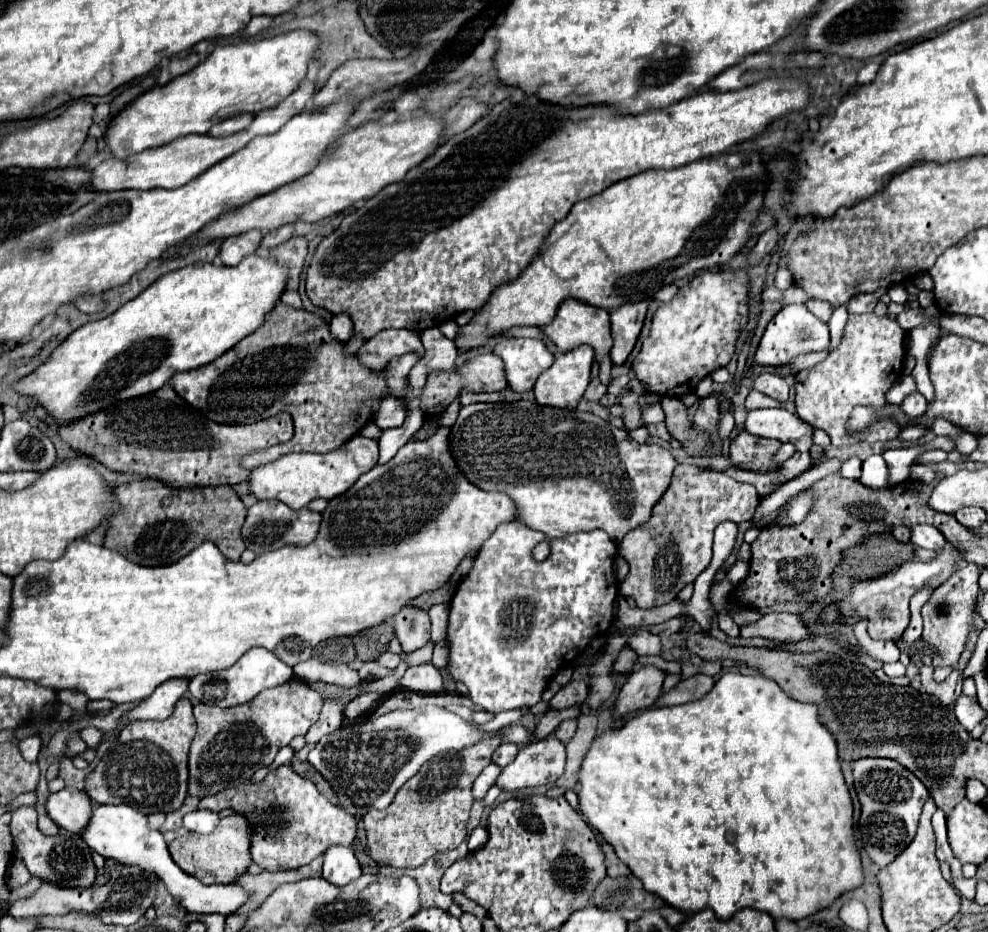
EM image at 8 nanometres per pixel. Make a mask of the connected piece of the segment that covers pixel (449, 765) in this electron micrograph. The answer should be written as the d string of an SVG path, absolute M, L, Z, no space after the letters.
M485 736L463 750L437 754L423 764L419 774L411 778L403 790L399 790L387 810L369 810L363 816L363 824L371 858L397 868L417 868L431 856L457 848L467 838L469 810L475 800L471 786L481 770L491 764L491 756L499 744L499 736Z

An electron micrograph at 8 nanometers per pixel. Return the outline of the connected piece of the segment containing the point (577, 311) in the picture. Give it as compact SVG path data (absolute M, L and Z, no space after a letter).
M569 300L567 304L561 304L559 310L557 310L557 316L553 320L553 324L549 324L547 328L543 328L543 332L557 344L557 348L561 352L569 352L569 350L575 350L583 344L591 346L595 350L595 360L599 362L599 376L601 376L601 382L603 384L609 384L611 380L611 358L609 358L609 350L613 346L613 338L611 338L611 324L609 324L609 312L601 310L601 308L595 308L595 306L589 306L589 304L583 304L583 302L575 302L575 300Z

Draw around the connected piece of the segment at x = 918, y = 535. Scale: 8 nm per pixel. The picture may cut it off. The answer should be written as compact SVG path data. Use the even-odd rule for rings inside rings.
M919 524L913 528L913 534L911 534L911 544L913 546L919 546L919 548L929 548L929 550L939 550L947 544L945 536L935 528L935 526L929 526L929 524Z

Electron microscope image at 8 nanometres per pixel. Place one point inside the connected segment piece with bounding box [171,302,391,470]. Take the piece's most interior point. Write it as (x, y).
(291, 364)

